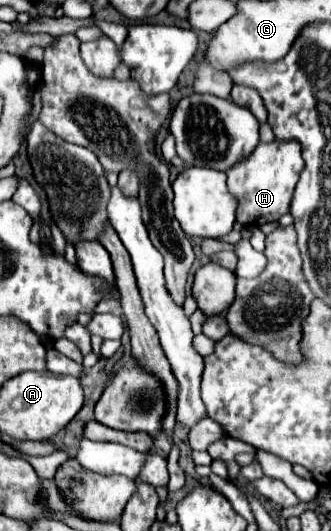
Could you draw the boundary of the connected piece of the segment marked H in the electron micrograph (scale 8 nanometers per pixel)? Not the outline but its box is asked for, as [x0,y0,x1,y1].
[226,141,304,225]

